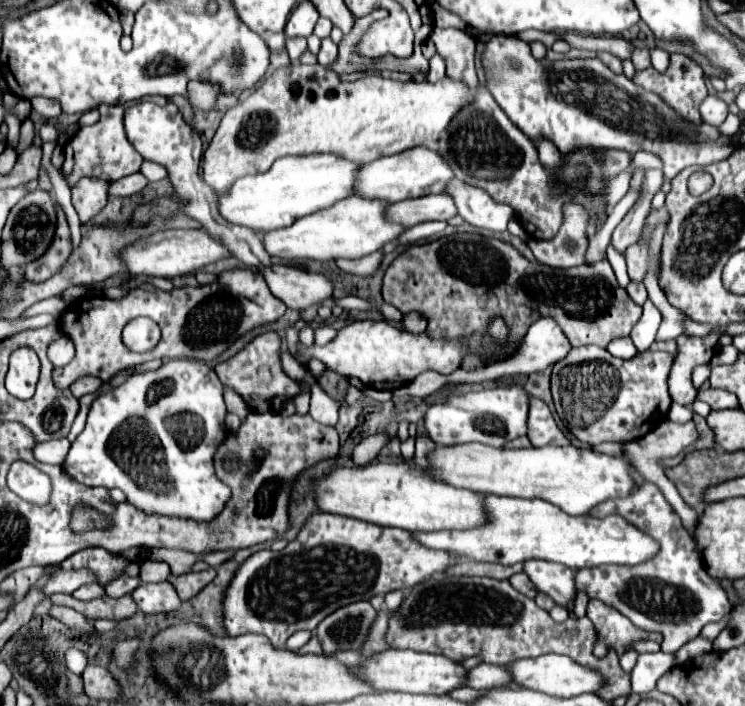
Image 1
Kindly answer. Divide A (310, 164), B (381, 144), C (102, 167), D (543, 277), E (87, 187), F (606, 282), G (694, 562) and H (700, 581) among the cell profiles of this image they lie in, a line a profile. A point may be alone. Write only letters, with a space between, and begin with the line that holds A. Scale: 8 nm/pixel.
A
B
C
D F
E
G H

